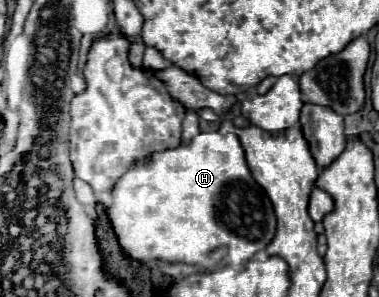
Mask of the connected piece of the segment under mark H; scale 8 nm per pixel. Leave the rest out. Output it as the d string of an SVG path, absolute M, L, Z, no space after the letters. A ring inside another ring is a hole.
M199 132L189 144L181 144L173 150L165 150L165 152L157 152L151 156L151 160L147 164L143 162L133 162L133 166L119 178L119 182L113 188L113 206L107 210L113 230L119 238L121 248L135 260L147 262L151 264L153 260L169 260L169 262L185 262L185 264L193 264L199 268L209 268L209 270L219 270L227 264L239 264L239 262L247 262L253 258L255 252L265 250L267 244L273 240L275 236L275 214L273 214L273 206L271 200L267 198L265 190L253 180L247 162L245 162L245 154L243 148L239 144L239 138L235 134L219 134L219 132Z

